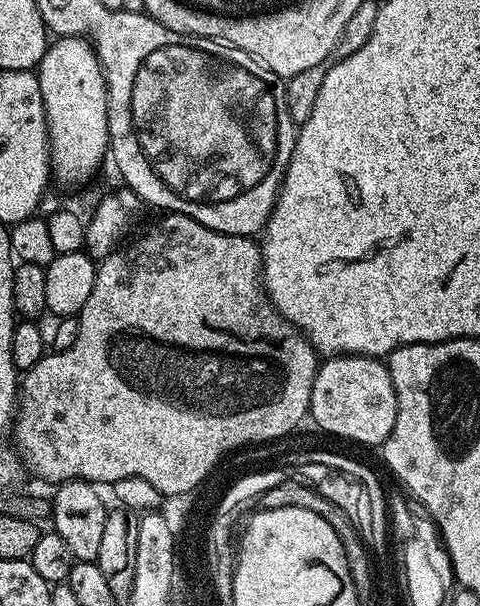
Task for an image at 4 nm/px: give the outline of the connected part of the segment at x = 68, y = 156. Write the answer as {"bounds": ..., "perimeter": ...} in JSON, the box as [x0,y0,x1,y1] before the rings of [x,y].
{"bounds":[36,38,110,186],"perimeter":[[[63,38],[51,41],[46,48],[46,55],[42,57],[41,62],[36,67],[38,83],[40,84],[40,96],[44,100],[44,112],[46,113],[46,123],[48,124],[48,136],[50,137],[50,164],[52,174],[55,179],[58,178],[68,185],[74,186],[77,182],[86,182],[102,166],[102,161],[107,161],[108,151],[110,149],[110,133],[108,132],[108,92],[106,91],[106,77],[102,71],[100,60],[94,54],[94,48],[85,38]]]}

